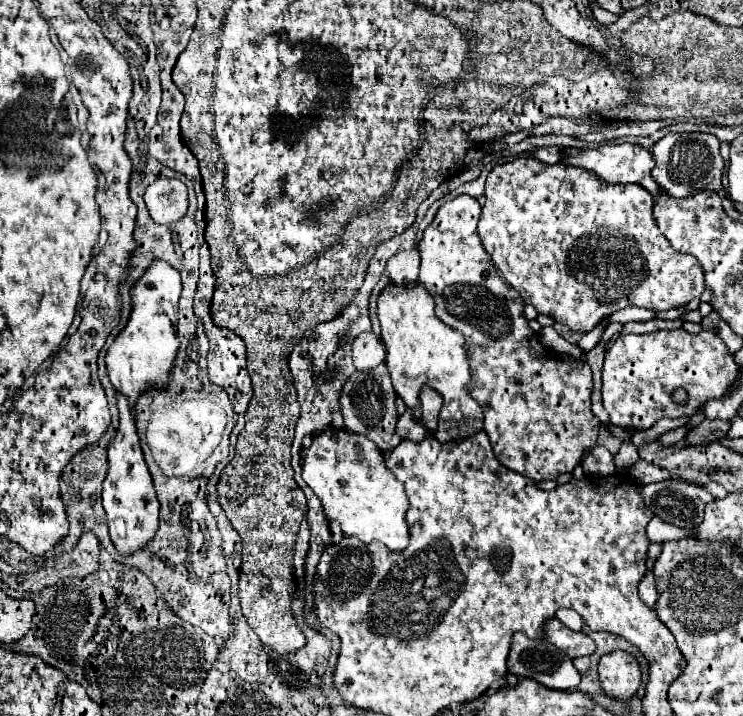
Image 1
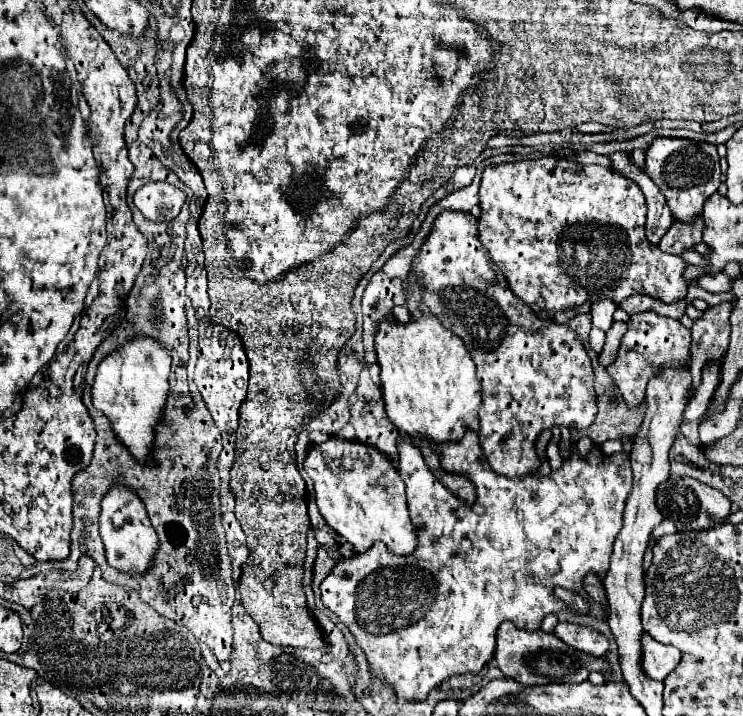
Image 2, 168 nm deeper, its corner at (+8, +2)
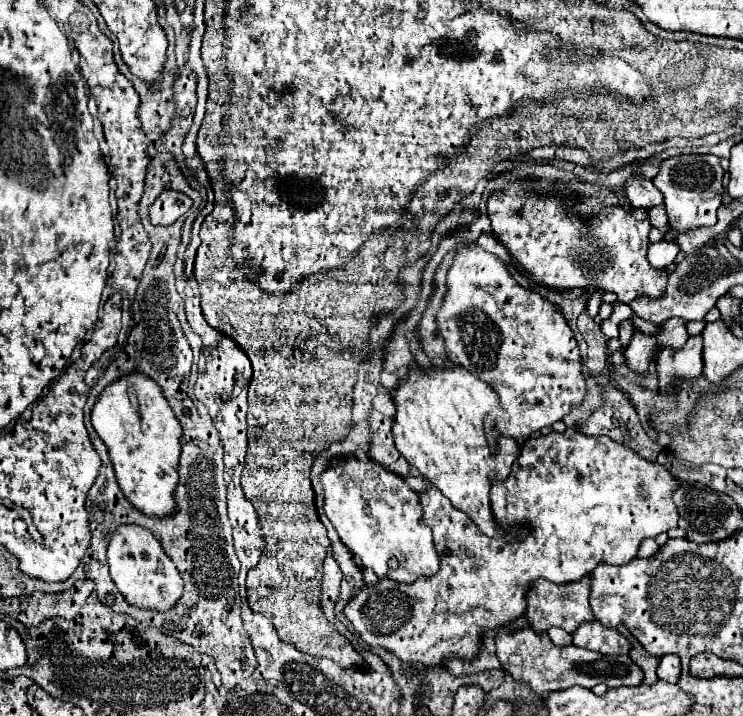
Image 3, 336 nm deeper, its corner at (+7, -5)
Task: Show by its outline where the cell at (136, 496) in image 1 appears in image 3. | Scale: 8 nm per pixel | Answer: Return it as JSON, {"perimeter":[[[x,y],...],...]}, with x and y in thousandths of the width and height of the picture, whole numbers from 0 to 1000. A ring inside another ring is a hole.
{"perimeter":[[[187,733],[157,736],[144,764],[144,789],[149,797],[149,809],[176,845],[184,845],[190,851],[227,853],[227,848],[233,848],[233,842],[238,842],[238,837],[244,834],[246,809],[241,797],[233,792],[230,781],[222,775],[209,747],[195,736]]]}

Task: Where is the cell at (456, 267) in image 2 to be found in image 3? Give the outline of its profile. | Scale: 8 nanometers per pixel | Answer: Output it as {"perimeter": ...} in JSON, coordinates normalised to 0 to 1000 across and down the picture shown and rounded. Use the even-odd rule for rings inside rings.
{"perimeter":[[[620,339],[610,362],[602,381],[602,409],[588,437],[588,457],[599,473],[604,504],[629,513],[629,518],[650,529],[672,552],[669,577],[653,582],[653,605],[664,630],[669,627],[669,616],[674,610],[688,610],[704,622],[717,602],[755,588],[779,568],[790,552],[785,499],[758,440],[752,440],[725,409],[701,401],[688,387],[682,370],[669,356],[650,351],[642,339]]]}

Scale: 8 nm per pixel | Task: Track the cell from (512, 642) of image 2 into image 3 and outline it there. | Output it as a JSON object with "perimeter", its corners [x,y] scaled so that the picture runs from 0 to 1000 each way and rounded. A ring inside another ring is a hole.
{"perimeter":[[[704,876],[696,881],[674,878],[666,890],[674,932],[701,957],[709,957],[728,973],[736,973],[742,965],[758,965],[771,957],[795,962],[803,954],[814,954],[817,959],[855,959],[863,954],[863,934],[847,920],[847,915],[809,915],[793,906],[782,906],[774,901],[750,904],[739,892],[736,884],[723,884],[717,876]]]}

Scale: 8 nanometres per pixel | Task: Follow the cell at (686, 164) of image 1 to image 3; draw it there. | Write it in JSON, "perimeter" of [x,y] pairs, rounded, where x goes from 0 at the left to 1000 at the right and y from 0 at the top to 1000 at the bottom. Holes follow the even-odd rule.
{"perimeter":[[[911,216],[895,222],[879,247],[879,258],[895,275],[892,284],[900,303],[898,334],[906,337],[906,328],[960,317],[965,311],[965,292],[973,272],[973,233],[962,216]]]}

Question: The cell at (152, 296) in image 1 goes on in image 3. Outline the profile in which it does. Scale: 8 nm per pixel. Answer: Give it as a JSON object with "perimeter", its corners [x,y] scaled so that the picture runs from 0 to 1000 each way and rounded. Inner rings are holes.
{"perimeter":[[[174,521],[155,529],[131,554],[122,574],[122,591],[147,627],[147,638],[168,694],[201,722],[233,719],[244,594],[217,541],[192,521]]]}

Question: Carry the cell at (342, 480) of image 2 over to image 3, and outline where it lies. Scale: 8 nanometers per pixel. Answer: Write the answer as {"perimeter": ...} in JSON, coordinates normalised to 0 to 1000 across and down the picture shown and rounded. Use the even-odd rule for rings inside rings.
{"perimeter":[[[470,638],[462,644],[443,647],[443,652],[432,661],[432,677],[437,686],[435,697],[435,714],[448,730],[451,742],[456,744],[459,756],[467,761],[467,767],[497,795],[505,797],[507,806],[529,806],[540,814],[556,814],[564,803],[583,803],[591,795],[591,775],[585,770],[585,758],[580,750],[577,736],[567,730],[567,705],[561,703],[561,689],[545,677],[545,672],[532,663],[529,658],[518,655],[515,649],[505,644],[486,644],[480,638]],[[524,778],[534,778],[537,792],[524,795],[521,784]]]}

